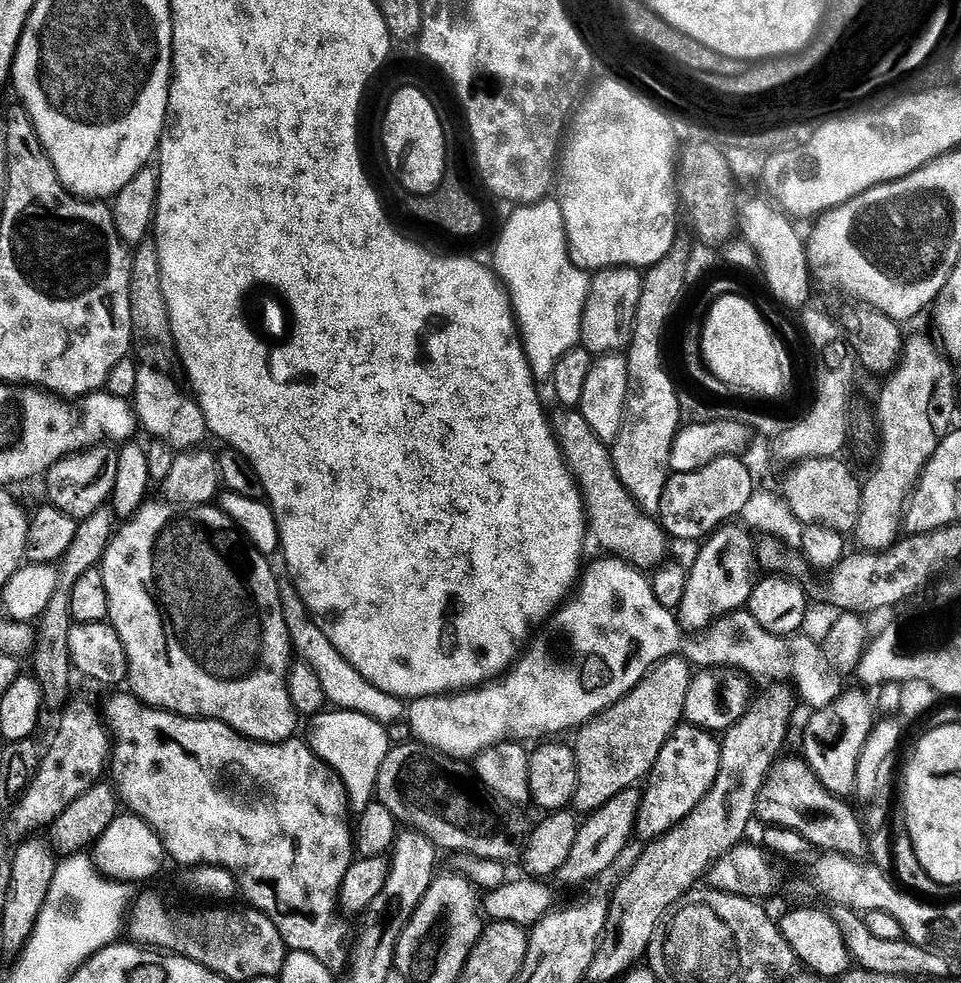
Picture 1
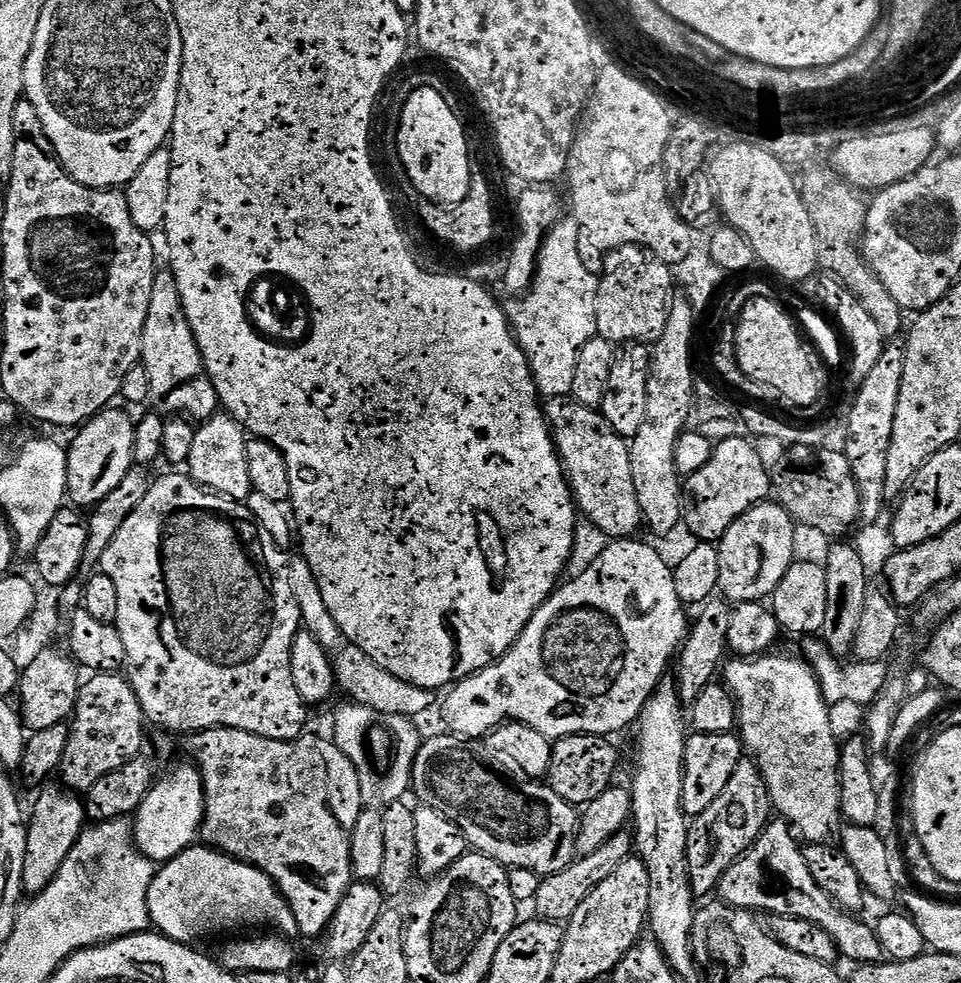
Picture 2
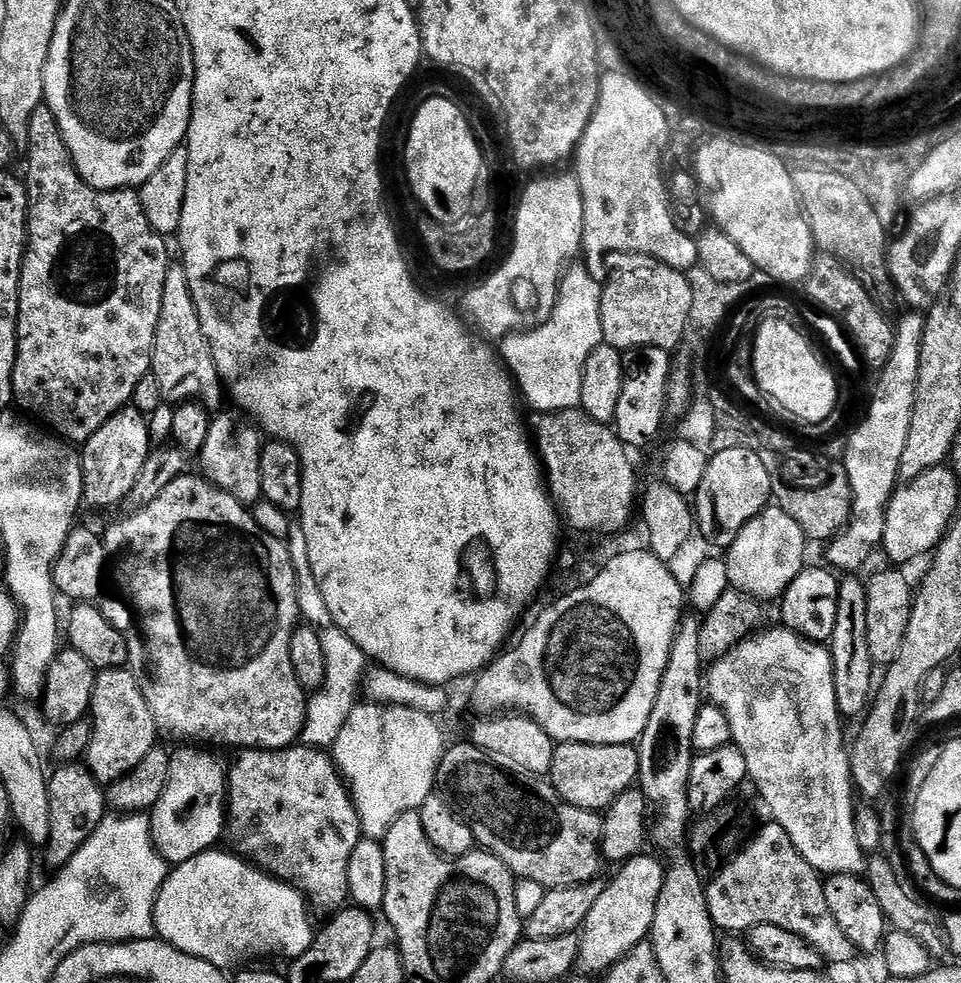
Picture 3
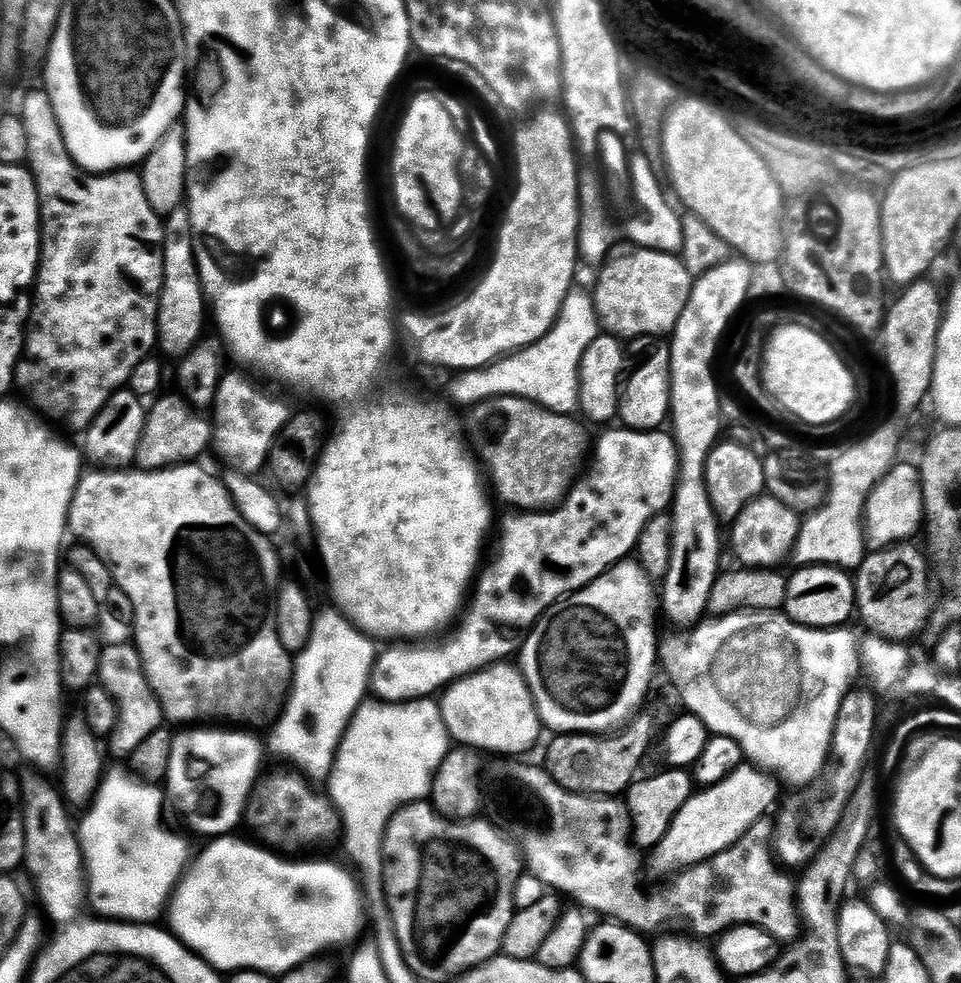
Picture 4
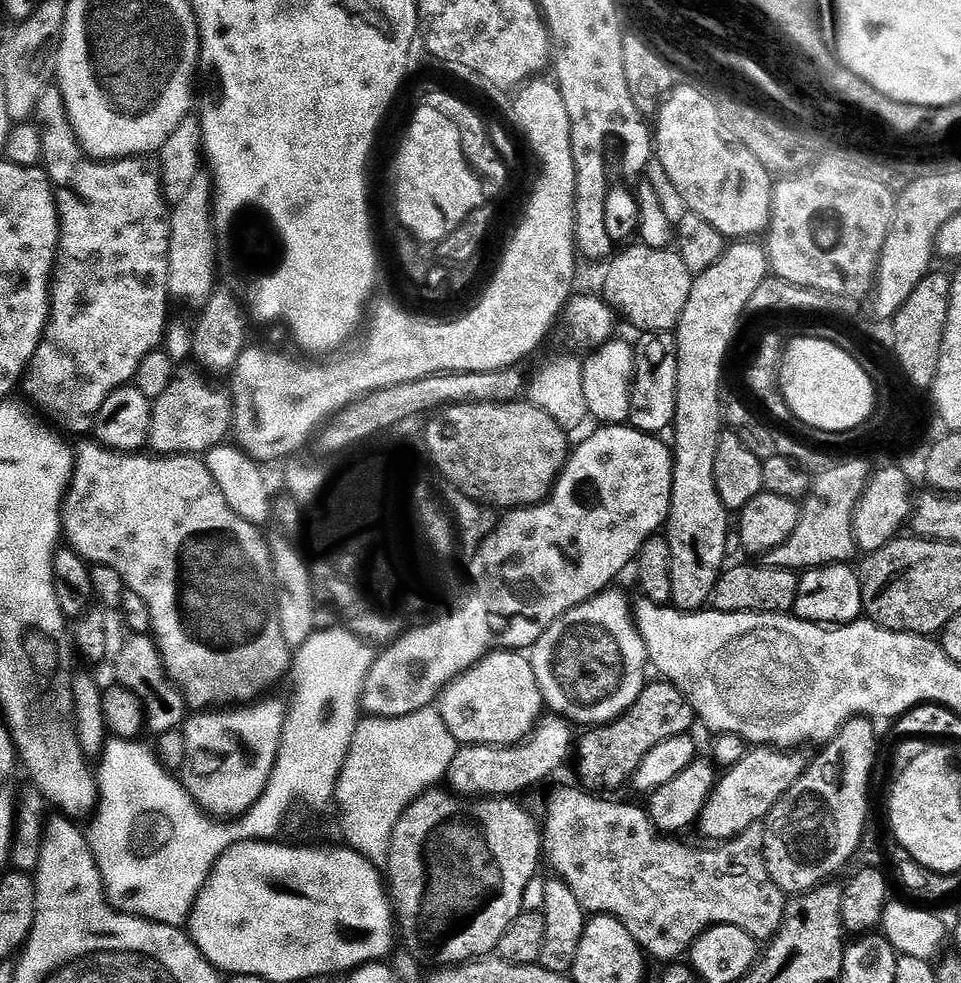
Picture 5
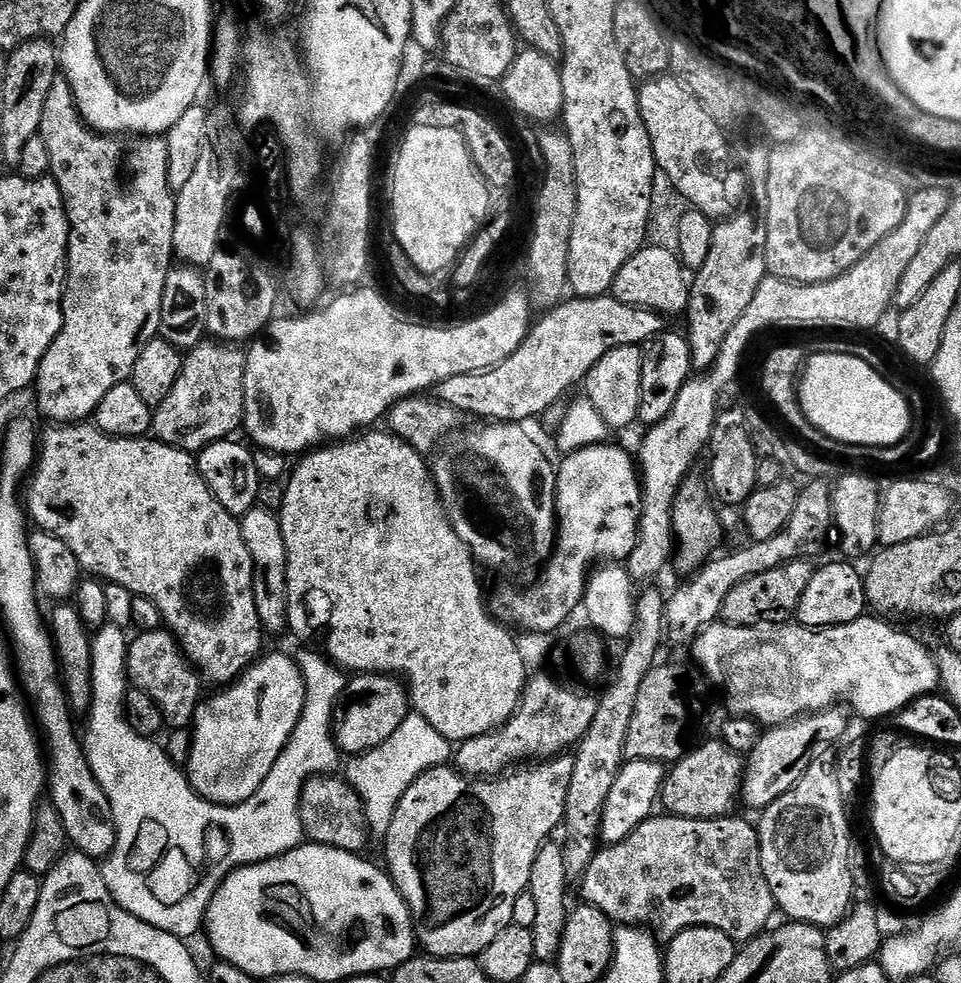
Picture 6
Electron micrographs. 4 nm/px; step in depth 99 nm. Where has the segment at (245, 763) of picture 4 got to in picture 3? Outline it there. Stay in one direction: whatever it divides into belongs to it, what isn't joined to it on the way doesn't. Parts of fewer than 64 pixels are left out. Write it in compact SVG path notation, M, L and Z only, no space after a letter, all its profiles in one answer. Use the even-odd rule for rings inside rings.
M203 747L184 748L181 752L171 753L172 761L168 771L168 781L158 798L158 802L150 809L152 821L152 843L160 855L175 866L190 858L217 847L216 844L226 832L226 805L228 803L228 773L223 764L212 752L203 752Z

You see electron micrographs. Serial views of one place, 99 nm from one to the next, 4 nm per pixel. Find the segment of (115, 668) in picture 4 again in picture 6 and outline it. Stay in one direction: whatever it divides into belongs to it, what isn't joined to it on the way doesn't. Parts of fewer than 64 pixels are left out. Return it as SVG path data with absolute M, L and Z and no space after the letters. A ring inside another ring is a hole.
M161 627L153 632L140 632L136 637L131 637L128 646L128 679L135 688L150 694L150 698L158 702L165 721L173 729L193 727L196 711L202 703L202 677L171 632Z

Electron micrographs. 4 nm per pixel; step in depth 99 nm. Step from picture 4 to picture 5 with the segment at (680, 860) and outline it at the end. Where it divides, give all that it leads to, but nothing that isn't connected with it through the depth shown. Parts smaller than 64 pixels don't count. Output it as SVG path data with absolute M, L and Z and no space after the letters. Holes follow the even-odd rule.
M771 746L753 747L738 762L738 766L727 769L717 779L716 789L708 799L698 821L698 829L708 842L723 842L742 835L750 826L761 823L768 811L775 806L798 782L810 763L809 757L803 756L800 750L781 750Z

